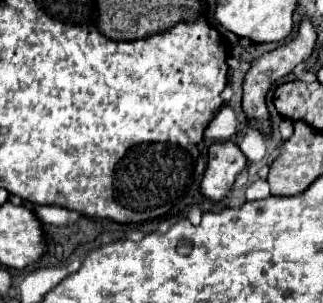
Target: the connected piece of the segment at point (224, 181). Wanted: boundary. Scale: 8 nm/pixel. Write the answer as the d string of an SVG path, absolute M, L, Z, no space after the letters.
M232 141L214 143L208 151L208 167L200 185L204 197L212 201L222 201L230 193L238 173L246 169L248 159L240 151L240 147Z

